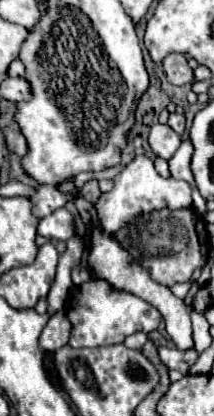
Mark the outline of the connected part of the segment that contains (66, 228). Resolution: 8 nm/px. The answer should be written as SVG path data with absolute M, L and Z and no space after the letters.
M61 207L53 211L49 217L39 221L37 235L53 239L53 241L67 241L75 235L75 219L69 213L69 209Z

